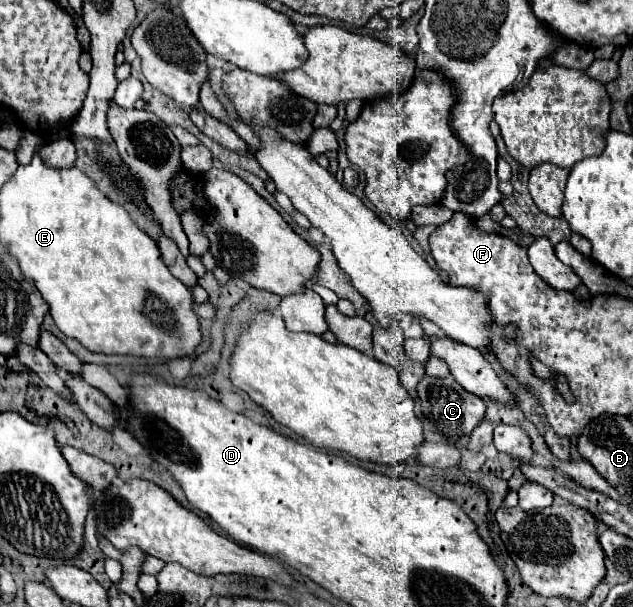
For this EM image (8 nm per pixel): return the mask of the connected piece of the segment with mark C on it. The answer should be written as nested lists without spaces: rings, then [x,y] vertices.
[[[425,377],[417,385],[417,393],[419,393],[419,399],[421,399],[423,417],[449,443],[455,443],[457,439],[473,433],[473,429],[485,419],[483,399],[473,395],[473,393],[467,393],[465,389],[461,389],[461,385],[457,385],[457,381],[453,377],[447,377],[447,379]]]

